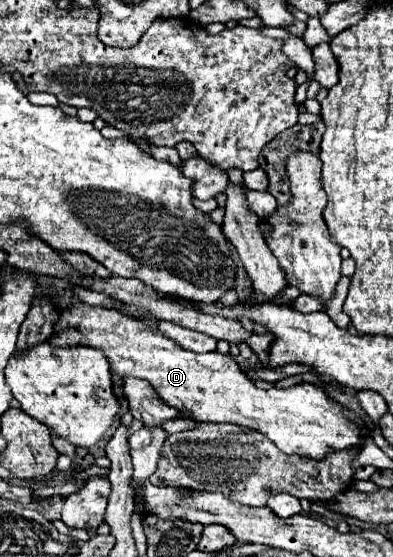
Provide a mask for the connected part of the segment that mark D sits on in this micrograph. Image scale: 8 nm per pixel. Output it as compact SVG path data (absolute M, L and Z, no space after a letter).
M75 304L63 308L63 314L57 316L57 324L53 326L53 336L49 338L49 346L89 346L101 350L107 360L111 362L111 372L121 378L141 378L151 384L155 394L177 408L179 412L195 418L197 422L229 422L239 424L245 428L253 428L265 434L281 452L285 454L299 454L309 458L323 458L329 450L343 450L343 446L359 444L363 446L363 430L357 428L351 420L347 420L341 412L341 406L333 404L325 392L311 384L293 384L291 388L257 388L237 366L231 356L223 356L219 352L197 354L181 348L177 342L165 338L157 328L145 326L141 320L127 318L125 314L109 308L97 308L89 304Z

